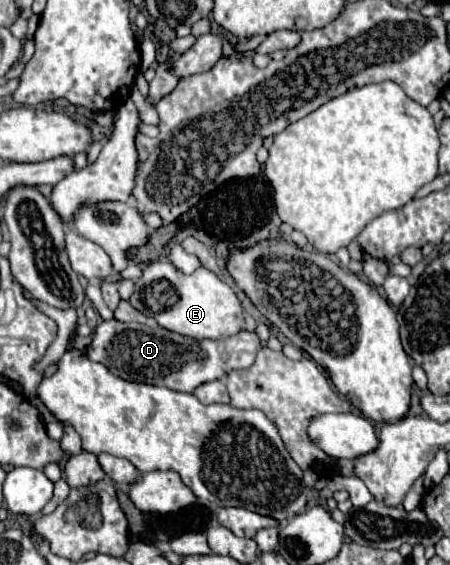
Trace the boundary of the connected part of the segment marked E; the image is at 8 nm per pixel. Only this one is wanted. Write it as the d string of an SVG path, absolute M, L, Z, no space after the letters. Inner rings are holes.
M152 261L136 283L132 305L140 311L152 311L160 327L194 339L222 339L242 331L244 313L240 299L216 273L200 267L192 275L178 273L168 261Z

